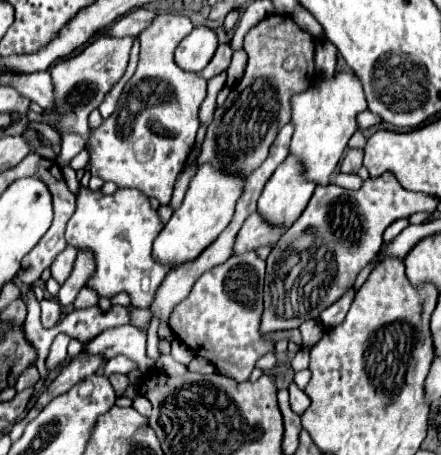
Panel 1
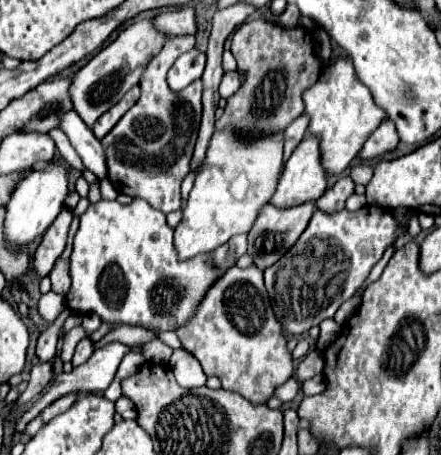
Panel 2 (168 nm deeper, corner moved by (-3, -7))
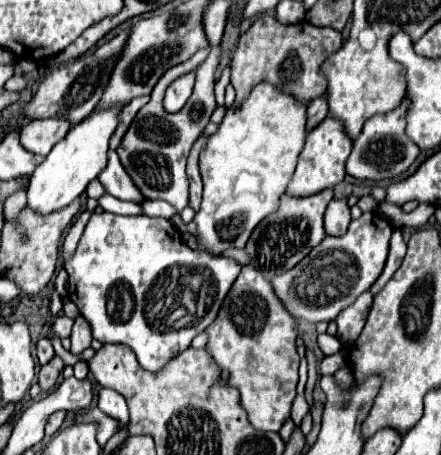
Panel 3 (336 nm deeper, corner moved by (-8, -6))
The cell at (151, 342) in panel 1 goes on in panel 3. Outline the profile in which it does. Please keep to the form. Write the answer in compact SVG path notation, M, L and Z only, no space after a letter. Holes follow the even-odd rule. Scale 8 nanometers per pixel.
M94 212L90 216L76 252L64 262L64 268L70 276L68 296L78 306L80 314L84 310L84 318L92 326L92 336L102 344L124 344L132 348L138 364L154 374L184 352L190 342L216 320L228 288L240 274L240 266L232 258L190 250L180 242L180 232L172 222L164 218L118 216L110 212Z

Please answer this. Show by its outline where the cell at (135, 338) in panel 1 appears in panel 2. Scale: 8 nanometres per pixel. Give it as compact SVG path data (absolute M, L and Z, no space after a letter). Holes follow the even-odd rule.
M113 341L113 343L105 345L105 347L95 349L95 353L89 357L89 361L85 361L85 363L79 365L79 367L73 367L73 371L69 371L69 373L65 373L65 371L59 373L59 375L55 377L55 381L49 385L49 389L35 401L35 405L33 405L27 413L23 413L23 415L17 419L15 429L17 429L19 433L23 433L25 425L27 425L35 415L39 415L39 411L41 411L47 403L53 403L53 401L59 399L61 395L67 395L67 393L71 393L71 391L75 391L75 393L101 393L101 391L105 391L105 389L109 387L109 383L111 383L111 379L113 379L117 367L119 367L121 359L123 359L129 351L131 351L131 347L127 347L127 345L119 343L119 341Z

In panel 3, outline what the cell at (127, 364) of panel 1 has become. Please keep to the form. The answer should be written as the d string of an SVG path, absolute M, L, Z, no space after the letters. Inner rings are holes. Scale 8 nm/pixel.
M102 388L98 394L98 406L118 422L118 430L122 430L128 424L128 406L126 406L122 394Z

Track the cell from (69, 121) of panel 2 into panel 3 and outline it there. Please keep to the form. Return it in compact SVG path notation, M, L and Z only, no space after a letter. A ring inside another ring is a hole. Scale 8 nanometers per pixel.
M114 150L108 152L108 164L100 172L100 178L98 180L102 182L104 190L108 194L112 194L114 198L118 198L118 200L130 200L130 202L136 202L136 204L142 204L146 200L140 194L140 190L134 186L132 178L122 168L122 164L118 160L118 154Z

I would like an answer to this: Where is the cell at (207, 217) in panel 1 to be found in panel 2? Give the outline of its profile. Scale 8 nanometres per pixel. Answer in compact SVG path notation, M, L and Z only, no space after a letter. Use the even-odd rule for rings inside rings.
M215 131L207 149L207 157L203 161L203 169L197 175L187 205L183 209L183 219L175 227L177 257L185 261L201 253L211 253L219 245L227 243L229 237L233 237L235 233L247 233L259 209L275 193L281 163L283 163L283 133L271 135L271 139L263 139L263 143L251 143L251 147L243 147L243 143L235 143L235 139L231 139L231 131Z

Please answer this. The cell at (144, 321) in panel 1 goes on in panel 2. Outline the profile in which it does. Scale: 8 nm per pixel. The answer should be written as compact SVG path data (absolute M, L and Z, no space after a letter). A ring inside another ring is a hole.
M157 339L157 341L151 341L151 343L145 343L141 345L141 351L143 351L143 357L151 363L159 363L159 365L165 365L173 353L171 347L163 347L163 343Z

